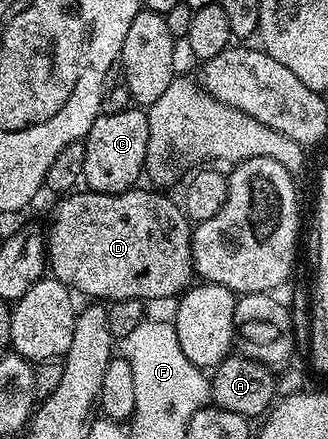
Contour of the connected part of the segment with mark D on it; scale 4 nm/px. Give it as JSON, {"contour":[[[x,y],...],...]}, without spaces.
{"contour":[[[141,186],[134,187],[128,192],[90,192],[88,190],[77,190],[66,195],[65,200],[53,212],[53,221],[47,227],[47,268],[56,279],[68,286],[74,293],[82,292],[97,302],[112,302],[114,300],[139,300],[146,302],[152,300],[165,300],[168,296],[177,298],[182,295],[194,283],[195,269],[193,266],[193,233],[191,221],[185,215],[182,205],[157,192],[144,192]]]}

